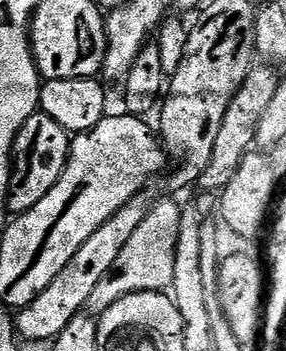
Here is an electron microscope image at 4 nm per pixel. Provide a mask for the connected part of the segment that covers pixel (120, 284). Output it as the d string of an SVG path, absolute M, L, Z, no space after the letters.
M165 198L155 203L148 216L140 222L136 231L132 232L131 239L124 244L124 249L116 256L115 263L96 284L86 306L89 313L102 315L124 295L135 294L138 291L161 293L169 289L175 272L175 250L179 240L182 211L180 204Z

